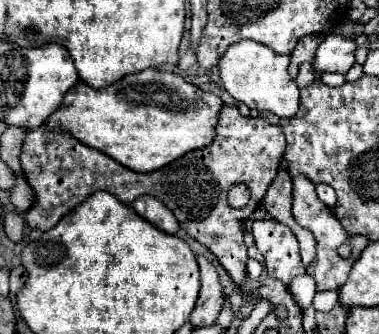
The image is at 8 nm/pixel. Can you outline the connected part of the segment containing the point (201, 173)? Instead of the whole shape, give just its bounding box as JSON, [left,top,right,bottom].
[20,107,286,289]

